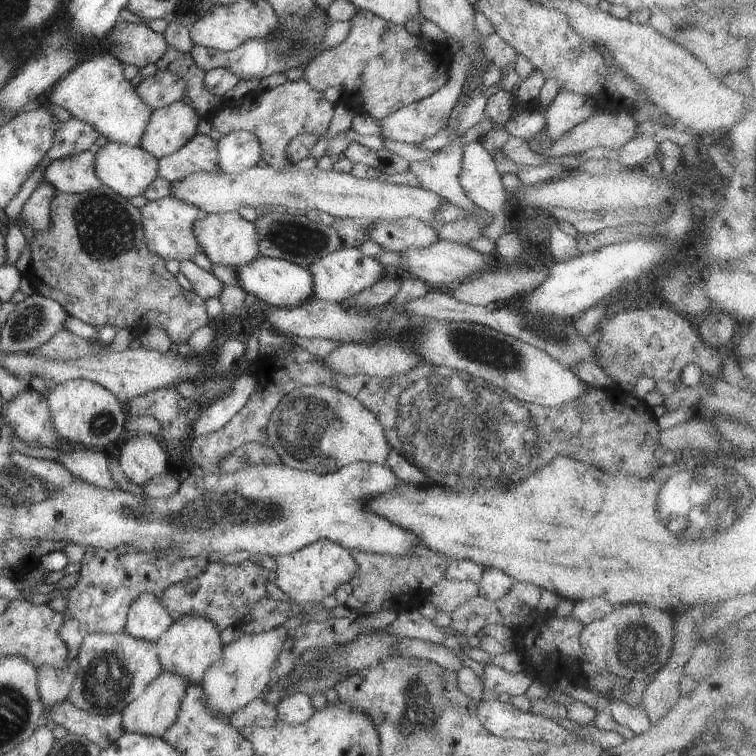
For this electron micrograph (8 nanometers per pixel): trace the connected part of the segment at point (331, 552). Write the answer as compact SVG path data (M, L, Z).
M320 539L308 544L291 554L280 555L276 560L275 584L298 604L320 604L331 595L334 595L340 584L349 583L358 570L358 566L352 558L349 550L336 542Z

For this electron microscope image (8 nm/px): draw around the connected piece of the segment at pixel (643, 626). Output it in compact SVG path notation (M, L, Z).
M626 604L584 626L580 654L591 664L628 681L650 679L667 663L675 638L673 620L666 612L644 604Z

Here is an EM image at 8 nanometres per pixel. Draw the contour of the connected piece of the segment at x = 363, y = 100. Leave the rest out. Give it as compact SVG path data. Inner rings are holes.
M358 10L351 22L346 39L318 54L304 68L303 78L314 86L314 90L325 92L328 88L337 85L344 86L350 94L360 92L360 102L356 108L362 108L362 112L367 113L371 118L382 120L400 108L431 96L448 83L452 56L446 45L429 42L421 35L409 34L404 25L386 22L370 10Z

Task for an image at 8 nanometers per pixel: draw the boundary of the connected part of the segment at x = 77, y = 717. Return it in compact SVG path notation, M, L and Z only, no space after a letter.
M67 699L48 712L47 721L52 726L63 726L68 733L86 736L101 750L108 748L125 734L122 728L122 714L92 715L73 706Z

